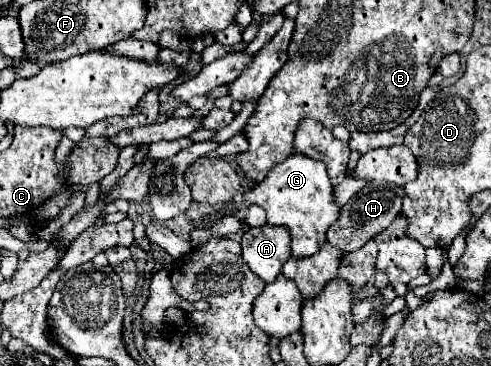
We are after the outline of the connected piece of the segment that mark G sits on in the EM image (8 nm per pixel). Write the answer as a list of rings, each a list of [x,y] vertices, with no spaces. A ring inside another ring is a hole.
[[[293,153],[281,165],[275,165],[259,185],[243,193],[243,201],[263,207],[267,211],[269,225],[281,225],[291,233],[293,257],[317,253],[319,245],[327,241],[327,229],[339,217],[339,207],[333,203],[333,185],[325,163],[305,157],[303,153]]]

